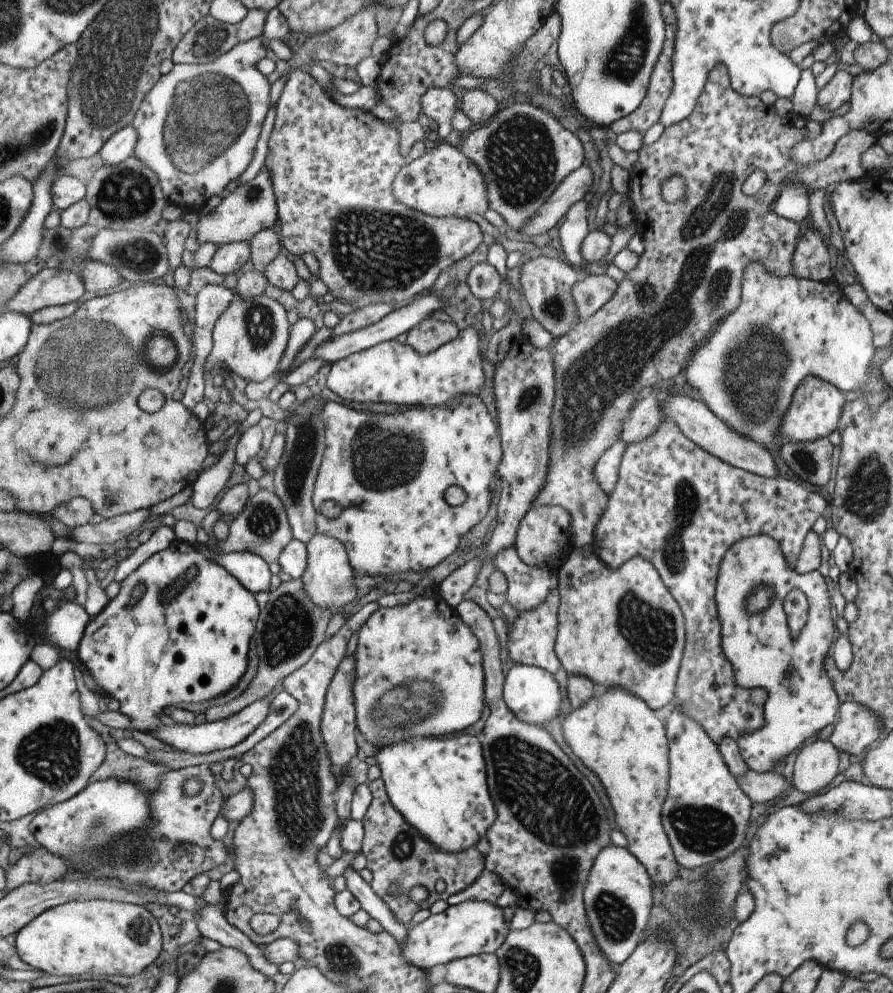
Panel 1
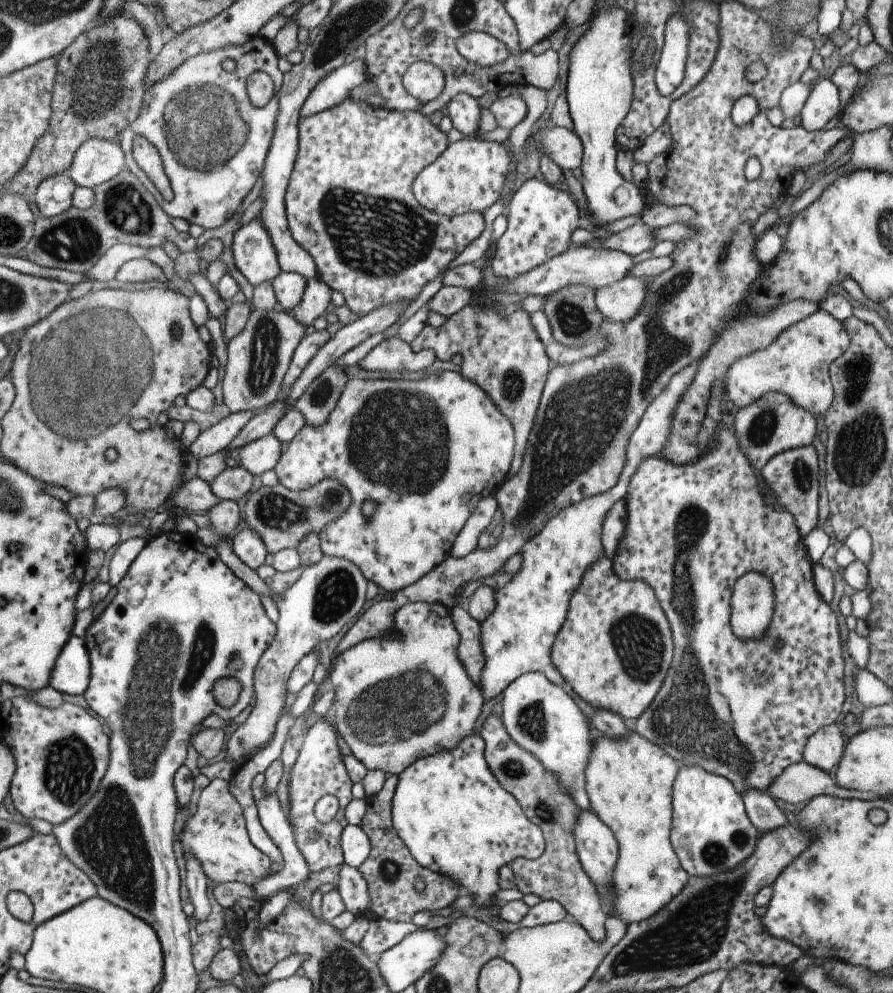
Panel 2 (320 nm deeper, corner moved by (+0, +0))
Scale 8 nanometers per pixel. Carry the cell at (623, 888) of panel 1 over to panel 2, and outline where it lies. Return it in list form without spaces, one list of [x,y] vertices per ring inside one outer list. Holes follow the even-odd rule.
[[[580,809],[572,826],[572,837],[578,861],[581,868],[586,872],[589,880],[593,883],[599,896],[601,906],[613,915],[612,902],[614,897],[610,894],[611,871],[618,855],[617,841],[612,832],[595,816],[593,811]]]

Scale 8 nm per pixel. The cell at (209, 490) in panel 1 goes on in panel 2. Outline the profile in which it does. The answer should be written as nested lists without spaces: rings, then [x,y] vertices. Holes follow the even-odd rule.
[[[227,467],[218,474],[209,484],[211,492],[221,501],[239,500],[241,496],[249,492],[253,484],[252,474],[243,467]]]

